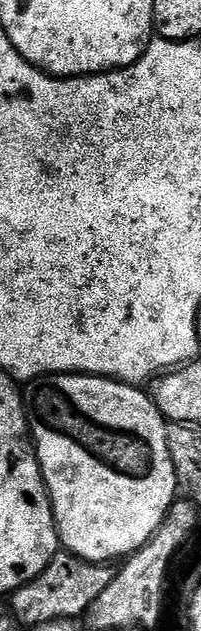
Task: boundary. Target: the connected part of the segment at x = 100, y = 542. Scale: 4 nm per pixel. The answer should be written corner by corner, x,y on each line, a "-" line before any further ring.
55,373
44,375
25,384
22,391
22,405
26,409
26,422
32,436
34,450
38,452
38,463
42,467
42,479
46,482
46,492
50,495
50,507
54,511
54,524
58,526
58,538
61,546
72,555
79,555
90,563
105,563
121,560
139,551
156,533
156,529
162,524
171,504
176,501
174,494
179,494
180,488
176,469
172,465
172,457
168,453
168,441
166,440
167,420
158,412
158,406
153,398
146,395
137,386
123,383
116,379
101,375
83,375
81,373

